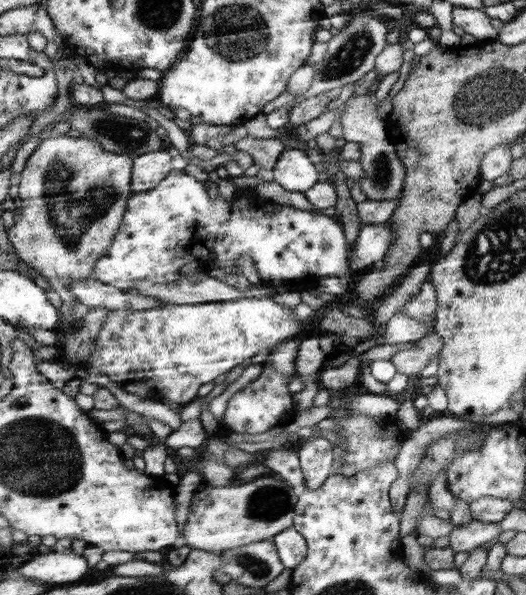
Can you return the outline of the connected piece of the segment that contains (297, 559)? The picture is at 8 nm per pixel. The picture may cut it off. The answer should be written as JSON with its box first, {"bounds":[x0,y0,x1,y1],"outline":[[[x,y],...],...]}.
{"bounds":[272,526,308,569],"outline":[[[294,526],[274,537],[272,544],[275,546],[284,568],[294,569],[305,559],[308,552],[305,538],[298,530],[295,530]]]}

